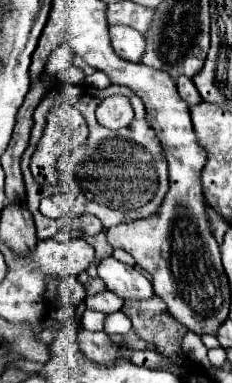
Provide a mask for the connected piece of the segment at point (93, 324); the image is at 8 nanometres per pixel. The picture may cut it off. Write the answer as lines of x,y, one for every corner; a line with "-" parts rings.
86,309
82,315
82,327
90,329
90,331
104,331
104,319
106,319
104,313

